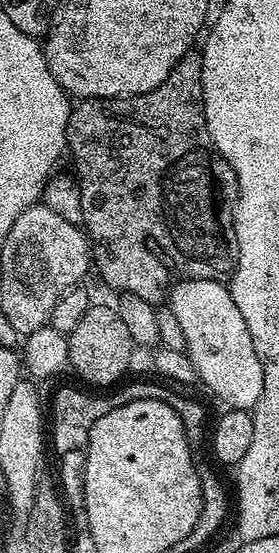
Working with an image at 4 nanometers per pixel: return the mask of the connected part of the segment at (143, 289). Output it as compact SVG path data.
M187 53L171 69L167 81L155 89L142 95L131 95L119 99L81 99L70 110L69 124L65 130L65 141L68 154L73 154L73 163L77 166L75 178L81 184L81 223L87 232L88 238L94 244L101 246L101 252L95 255L95 267L101 270L105 283L114 287L117 293L129 292L137 297L156 300L156 295L170 282L169 271L174 271L174 276L186 279L216 279L228 276L235 266L235 251L225 240L221 232L221 223L217 220L217 207L213 204L213 159L215 148L213 139L207 129L205 120L205 98L201 88L201 56L197 53Z

